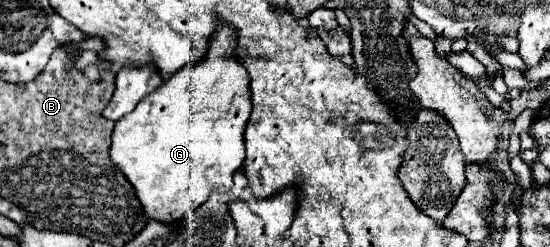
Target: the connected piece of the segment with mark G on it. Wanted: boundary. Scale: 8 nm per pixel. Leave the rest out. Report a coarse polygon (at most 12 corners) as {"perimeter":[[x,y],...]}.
{"perimeter":[[217,24],[115,122],[109,158],[147,218],[229,192],[249,76]]}

